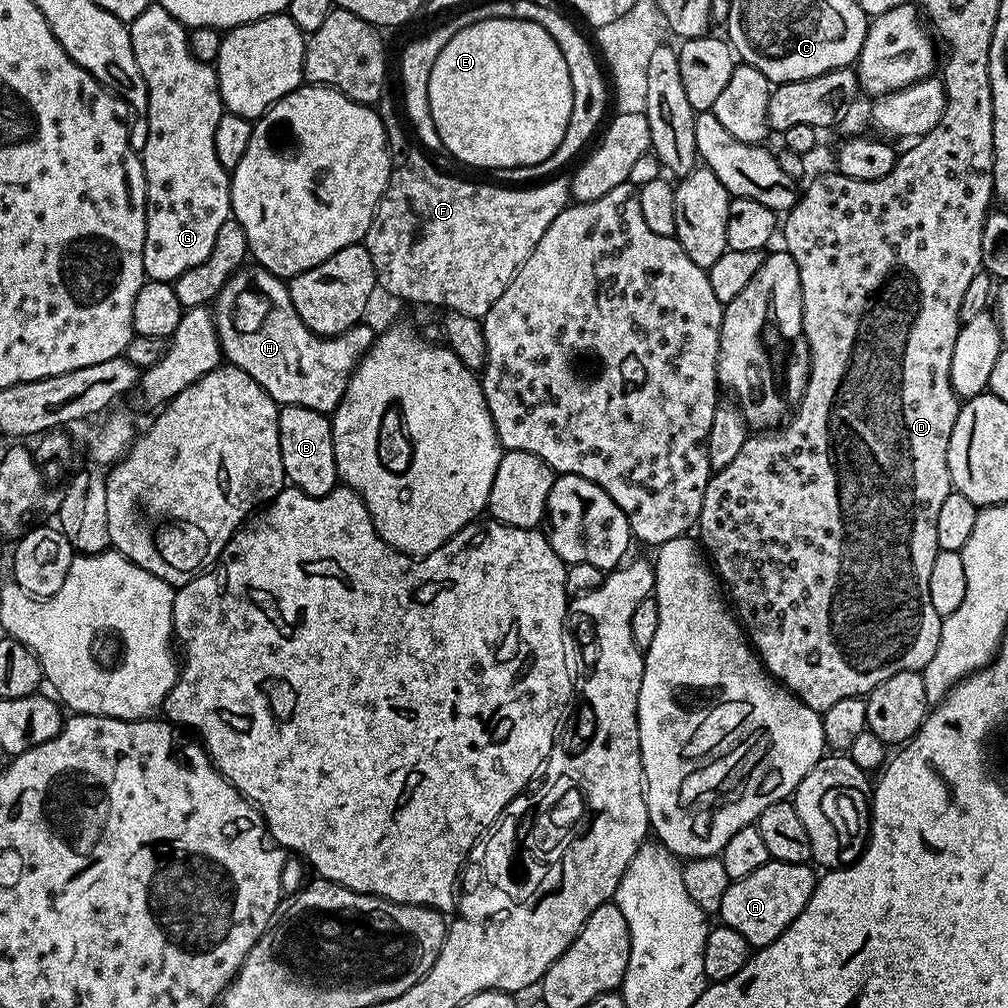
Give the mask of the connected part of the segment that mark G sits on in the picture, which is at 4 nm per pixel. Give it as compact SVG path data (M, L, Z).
M158 2L149 3L148 8L128 25L128 33L130 46L134 46L134 62L138 62L138 70L142 70L148 91L148 133L142 153L146 182L144 274L148 280L175 282L179 276L186 274L186 270L205 260L210 250L214 250L218 226L230 219L230 172L222 166L222 162L218 162L218 154L214 154L214 129L226 109L218 90L215 67L194 58L188 41L189 29L178 22L170 10Z

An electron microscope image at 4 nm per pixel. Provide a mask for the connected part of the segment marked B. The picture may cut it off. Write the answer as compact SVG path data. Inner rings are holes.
M285 404L280 408L278 434L284 475L291 487L302 490L307 496L325 496L337 488L332 422L325 413L306 406Z

